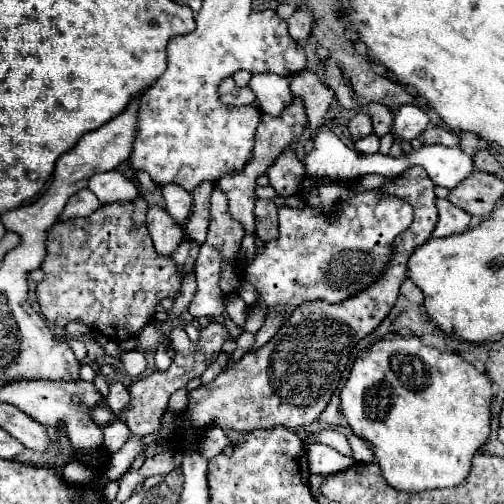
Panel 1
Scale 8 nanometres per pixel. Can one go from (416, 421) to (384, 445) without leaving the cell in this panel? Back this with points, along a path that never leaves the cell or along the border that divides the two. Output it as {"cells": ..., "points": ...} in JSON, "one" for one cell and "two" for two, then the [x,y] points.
{"cells":"one","points":[[396,426]]}

